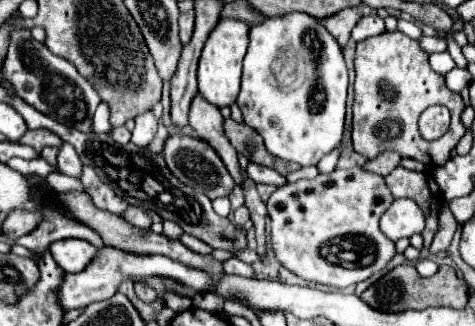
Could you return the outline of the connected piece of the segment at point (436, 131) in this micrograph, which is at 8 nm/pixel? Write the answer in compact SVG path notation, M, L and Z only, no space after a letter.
M442 105L428 107L420 115L420 133L428 141L436 140L444 135L450 125L450 112Z

